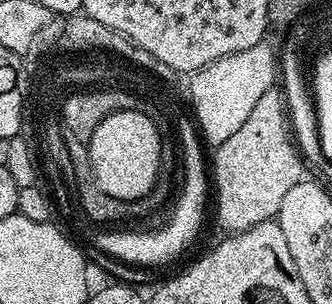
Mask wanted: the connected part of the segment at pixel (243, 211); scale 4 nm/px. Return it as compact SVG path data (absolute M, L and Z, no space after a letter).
M279 88L268 89L250 119L226 139L226 143L215 146L216 158L210 165L216 168L214 177L214 201L216 197L216 217L229 234L253 229L258 223L271 221L282 207L290 187L294 187L305 176L305 162L293 136L289 121L287 103Z

